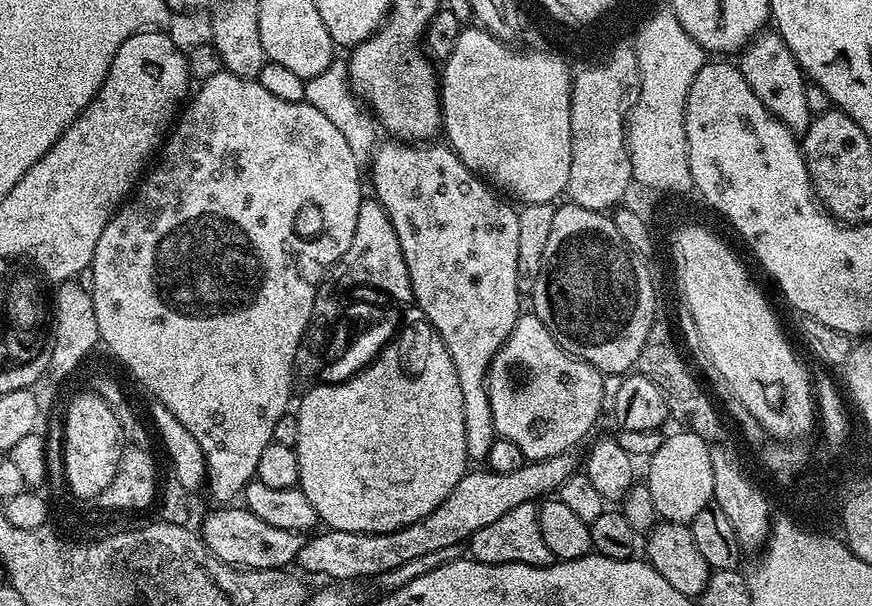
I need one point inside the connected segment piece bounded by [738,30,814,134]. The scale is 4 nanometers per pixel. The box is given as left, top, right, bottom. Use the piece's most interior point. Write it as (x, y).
(769, 66)

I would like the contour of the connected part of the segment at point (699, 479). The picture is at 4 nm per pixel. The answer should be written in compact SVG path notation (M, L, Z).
M676 430L671 434L665 435L662 446L658 446L658 450L647 461L648 477L646 483L650 490L651 496L654 498L654 506L656 507L656 515L661 521L670 524L686 524L691 525L694 514L698 514L698 510L702 510L702 506L713 503L712 491L714 490L713 475L711 470L711 456L709 441L704 440L696 432L687 430Z

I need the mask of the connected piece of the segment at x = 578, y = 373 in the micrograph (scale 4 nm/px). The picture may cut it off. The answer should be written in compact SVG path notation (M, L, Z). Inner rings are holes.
M521 314L514 330L503 346L496 351L492 367L488 370L488 397L490 414L501 440L514 442L522 450L525 461L554 458L554 454L572 452L575 444L591 430L602 416L602 390L604 376L586 361L570 355L550 334L550 330L534 314Z

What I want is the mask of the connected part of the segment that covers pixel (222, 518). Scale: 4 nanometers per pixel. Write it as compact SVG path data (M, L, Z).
M220 506L215 510L217 512L210 513L204 520L202 539L204 545L222 562L234 564L237 568L281 570L296 564L296 555L298 550L302 550L305 541L301 533L270 526L270 522L262 522L262 518L243 506Z

